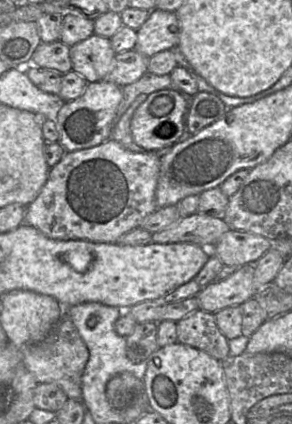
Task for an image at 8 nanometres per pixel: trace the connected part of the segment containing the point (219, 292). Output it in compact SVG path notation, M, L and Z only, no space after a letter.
M246 264L223 281L201 288L196 297L199 309L215 314L224 308L241 305L256 293L254 264Z

